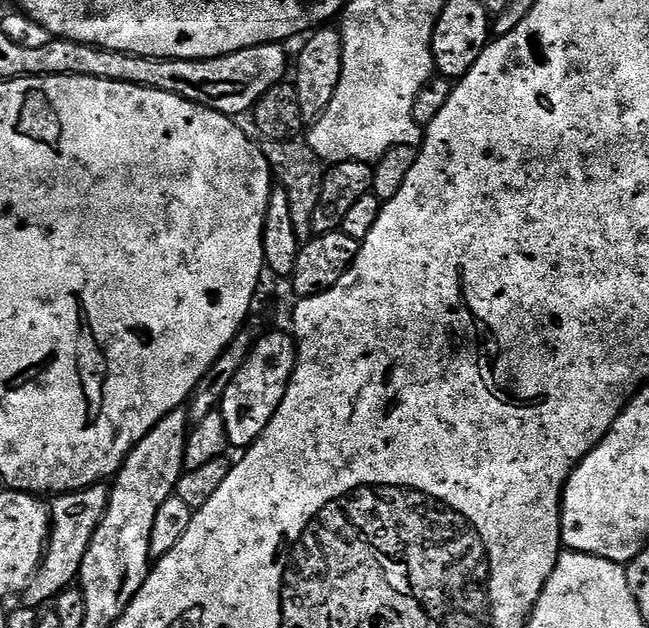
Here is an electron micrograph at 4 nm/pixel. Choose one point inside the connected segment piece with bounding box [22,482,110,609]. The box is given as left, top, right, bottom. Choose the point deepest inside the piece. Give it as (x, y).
(76, 516)

